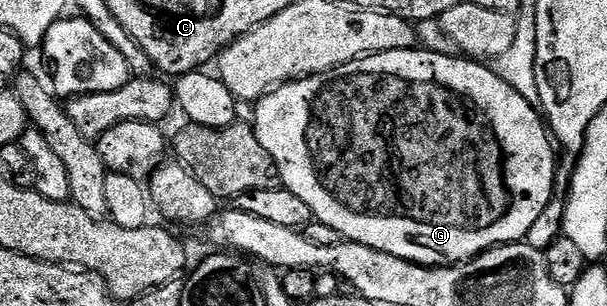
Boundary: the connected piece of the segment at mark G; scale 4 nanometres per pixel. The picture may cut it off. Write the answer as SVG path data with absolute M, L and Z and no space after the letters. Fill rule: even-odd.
M424 49L379 51L366 55L363 59L357 59L354 63L337 67L333 71L326 71L324 75L308 75L306 79L296 79L294 83L284 83L276 91L270 91L264 98L256 100L251 126L253 132L259 137L259 145L263 145L263 149L267 149L267 153L272 157L276 174L281 174L282 181L280 180L280 182L283 184L284 190L295 193L295 197L299 197L299 201L303 201L303 205L307 205L313 210L313 218L316 222L335 229L336 233L341 235L342 240L358 243L359 245L367 245L379 253L387 253L391 257L397 257L408 263L417 263L421 267L453 267L456 263L465 263L469 259L474 259L476 255L481 255L484 251L490 251L492 247L502 247L505 243L522 242L527 229L531 229L531 225L535 225L535 220L539 218L539 213L543 213L543 209L547 209L549 200L554 198L555 195L553 183L555 184L558 165L555 155L553 159L555 143L547 130L546 120L539 114L538 108L534 104L529 103L521 93L517 93L511 85L507 85L506 81L501 80L493 72L492 66L486 65L481 61L474 61L468 57L458 57L456 54L441 55L439 52ZM477 139L489 139L489 151L487 148L481 147L481 143Z

